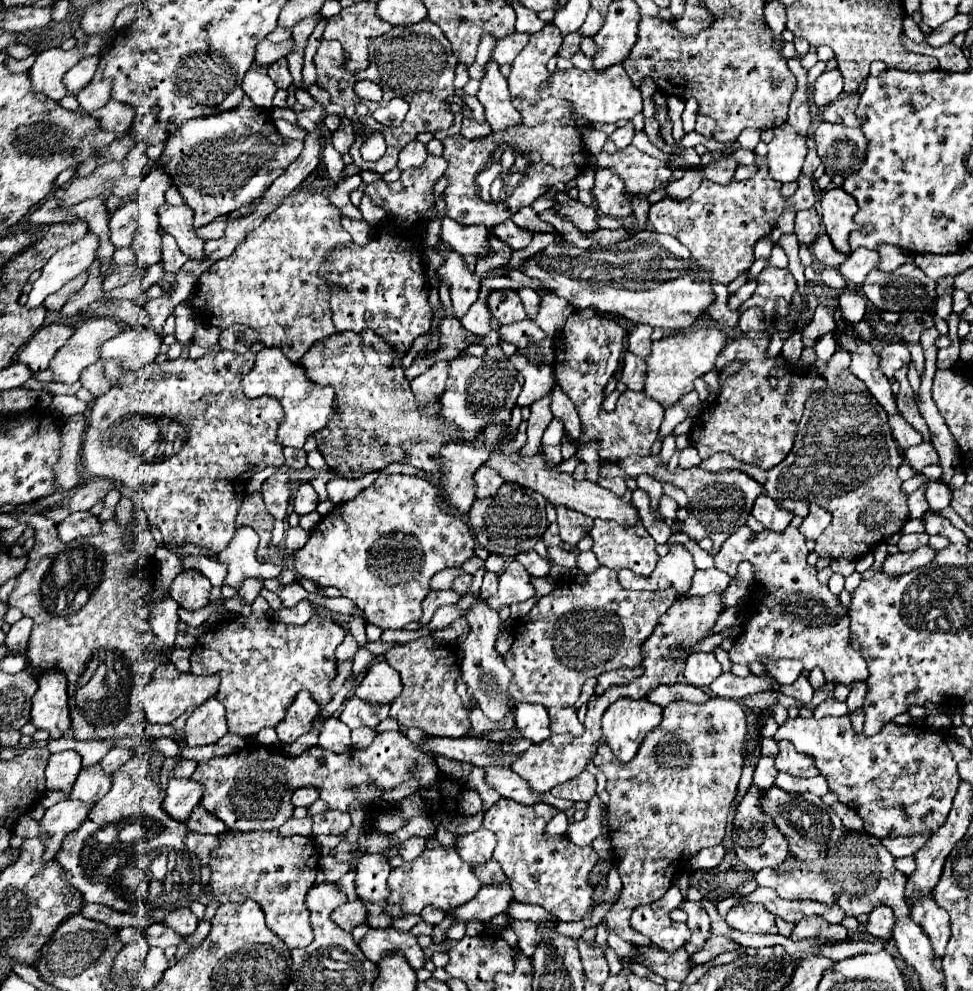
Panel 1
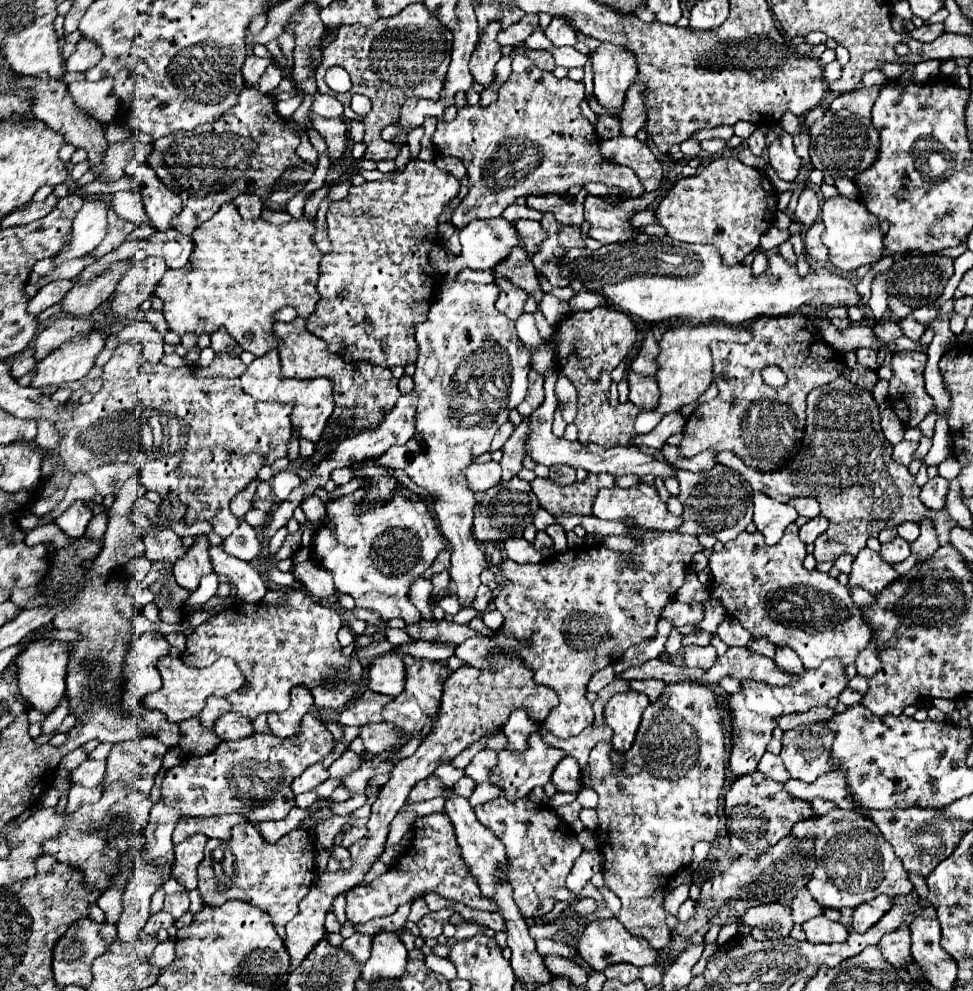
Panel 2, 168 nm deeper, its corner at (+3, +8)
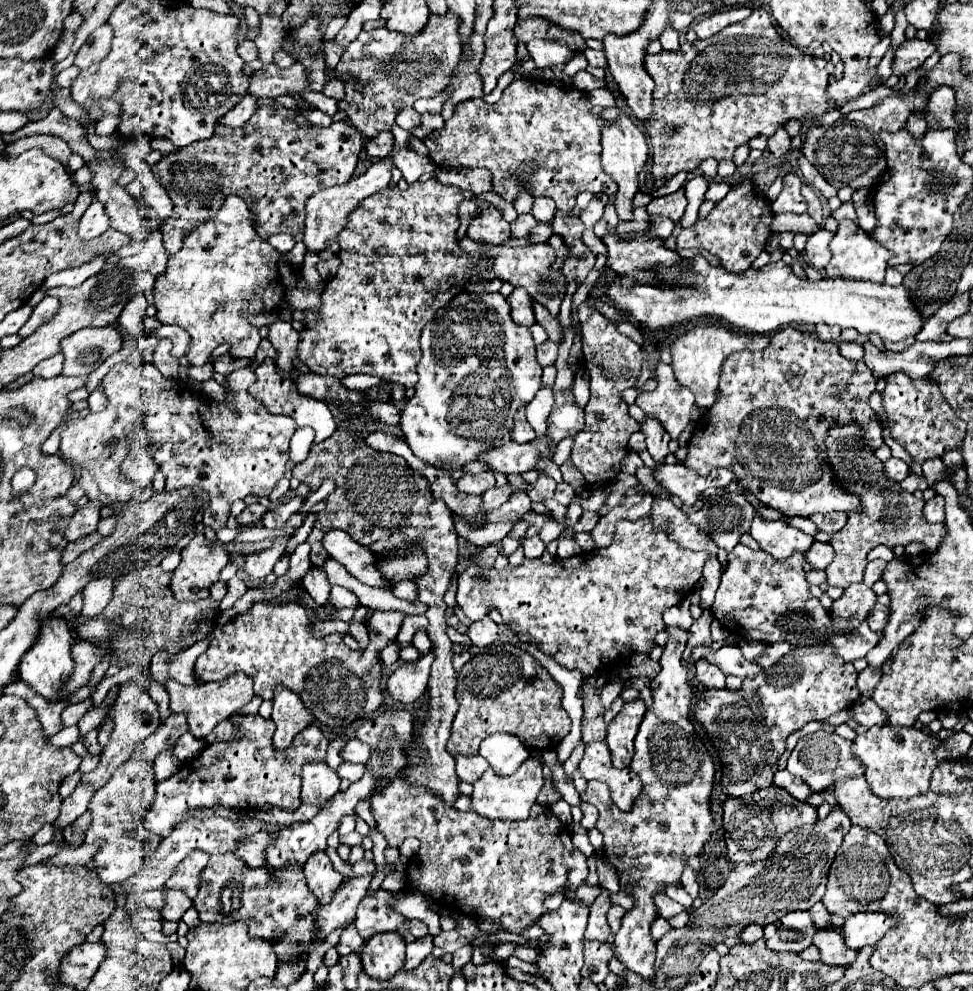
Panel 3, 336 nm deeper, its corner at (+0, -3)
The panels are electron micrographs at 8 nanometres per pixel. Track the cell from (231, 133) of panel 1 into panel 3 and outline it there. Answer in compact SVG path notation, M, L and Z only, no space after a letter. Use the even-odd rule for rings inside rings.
M280 103L274 105L264 105L260 107L250 121L244 127L238 129L228 129L228 127L216 127L216 133L206 139L206 141L196 141L188 147L184 147L180 153L180 159L176 161L176 151L162 157L154 167L152 173L158 177L162 187L166 189L168 197L174 203L174 213L160 225L160 231L164 235L164 247L166 253L176 253L182 245L182 239L194 229L194 225L204 223L224 197L228 195L238 195L242 197L250 211L256 213L256 225L260 225L260 237L266 241L274 233L288 233L296 235L304 231L304 219L306 219L306 201L312 197L316 191L340 185L350 181L358 155L364 147L364 135L354 129L348 121L338 121L332 123L330 127L310 127L310 129L300 129L294 123L294 117L298 113L294 109L284 109Z

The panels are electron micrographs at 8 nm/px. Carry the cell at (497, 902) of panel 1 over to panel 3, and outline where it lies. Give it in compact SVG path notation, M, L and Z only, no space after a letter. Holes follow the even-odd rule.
M426 935L422 939L416 939L412 943L406 945L406 957L404 957L404 971L412 971L416 969L432 951L434 943L432 943L432 935Z

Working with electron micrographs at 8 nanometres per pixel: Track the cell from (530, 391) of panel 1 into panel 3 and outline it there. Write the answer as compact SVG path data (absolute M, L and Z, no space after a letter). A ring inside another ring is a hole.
M522 407L522 409L516 411L516 415L514 415L514 427L512 427L512 431L510 431L510 439L516 441L516 443L530 443L530 441L534 441L534 437L536 437L536 433L534 433L534 429L528 425L526 415L524 415L524 407Z

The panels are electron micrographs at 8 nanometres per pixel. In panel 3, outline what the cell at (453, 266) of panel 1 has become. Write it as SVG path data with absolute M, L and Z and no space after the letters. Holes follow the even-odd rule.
M472 293L456 295L444 309L436 311L432 325L422 331L420 341L422 359L416 365L416 393L402 409L400 429L416 457L438 469L454 471L504 439L512 429L514 413L528 405L540 389L542 367L536 363L536 349L530 331L512 321L510 305L500 293L490 293L490 301L480 301L478 297L472 297Z

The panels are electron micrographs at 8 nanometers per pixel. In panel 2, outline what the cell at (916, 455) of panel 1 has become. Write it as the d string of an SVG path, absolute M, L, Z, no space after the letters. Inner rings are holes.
M901 440L899 444L893 446L893 460L897 460L903 466L909 466L913 460L913 454L917 450L917 442L909 442L909 440Z

